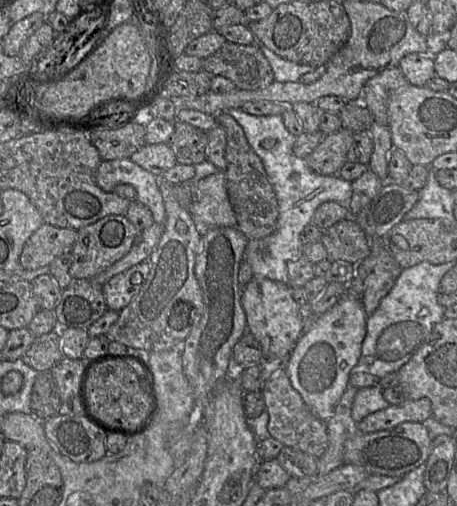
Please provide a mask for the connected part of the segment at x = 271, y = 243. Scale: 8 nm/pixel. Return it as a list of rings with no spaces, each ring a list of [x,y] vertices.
[[[241,109],[224,110],[233,117],[242,127],[245,137],[263,163],[266,174],[275,191],[278,201],[278,218],[275,231],[261,239],[249,240],[244,251],[245,262],[249,264],[253,272],[253,277],[264,277],[272,281],[286,283],[288,280],[287,264],[303,256],[303,245],[300,241],[300,233],[303,228],[312,224],[315,210],[325,202],[336,202],[349,209],[352,196],[351,182],[343,180],[335,175],[319,175],[313,172],[306,164],[304,158],[299,158],[293,154],[293,144],[296,136],[292,135],[284,126],[282,115],[255,116],[248,114]]]

